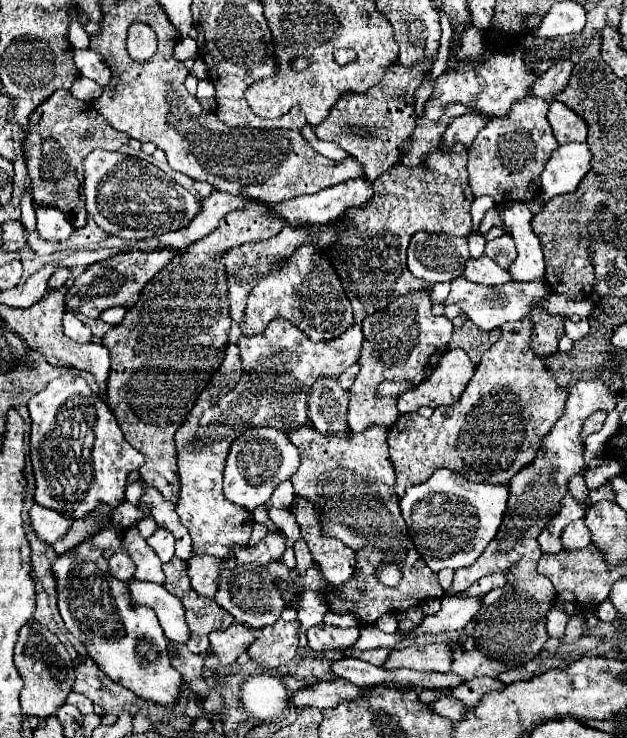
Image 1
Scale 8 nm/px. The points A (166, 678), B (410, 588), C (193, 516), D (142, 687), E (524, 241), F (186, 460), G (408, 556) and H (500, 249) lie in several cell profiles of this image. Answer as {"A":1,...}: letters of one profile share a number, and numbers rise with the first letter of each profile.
{"A":1,"B":2,"C":3,"D":1,"E":4,"F":3,"G":2,"H":5}

